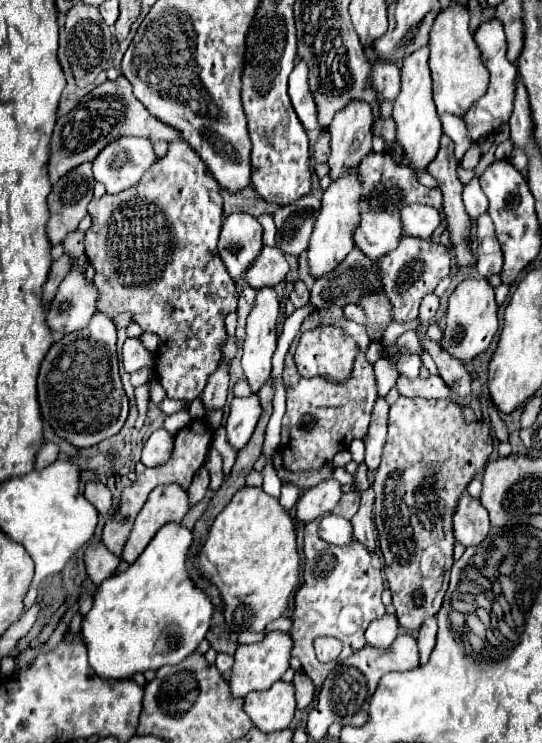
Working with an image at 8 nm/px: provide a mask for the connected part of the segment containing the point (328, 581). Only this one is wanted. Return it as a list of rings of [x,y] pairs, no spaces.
[[[324,516],[306,524],[304,534],[304,584],[294,598],[294,614],[290,636],[294,638],[292,654],[302,662],[302,670],[312,678],[316,688],[322,686],[328,672],[336,662],[322,664],[314,654],[314,640],[318,636],[334,636],[344,648],[338,660],[354,654],[366,646],[364,632],[374,618],[384,616],[384,604],[380,594],[384,590],[384,564],[377,554],[370,553],[358,540],[352,540],[348,546],[328,544],[318,536],[318,526]]]

